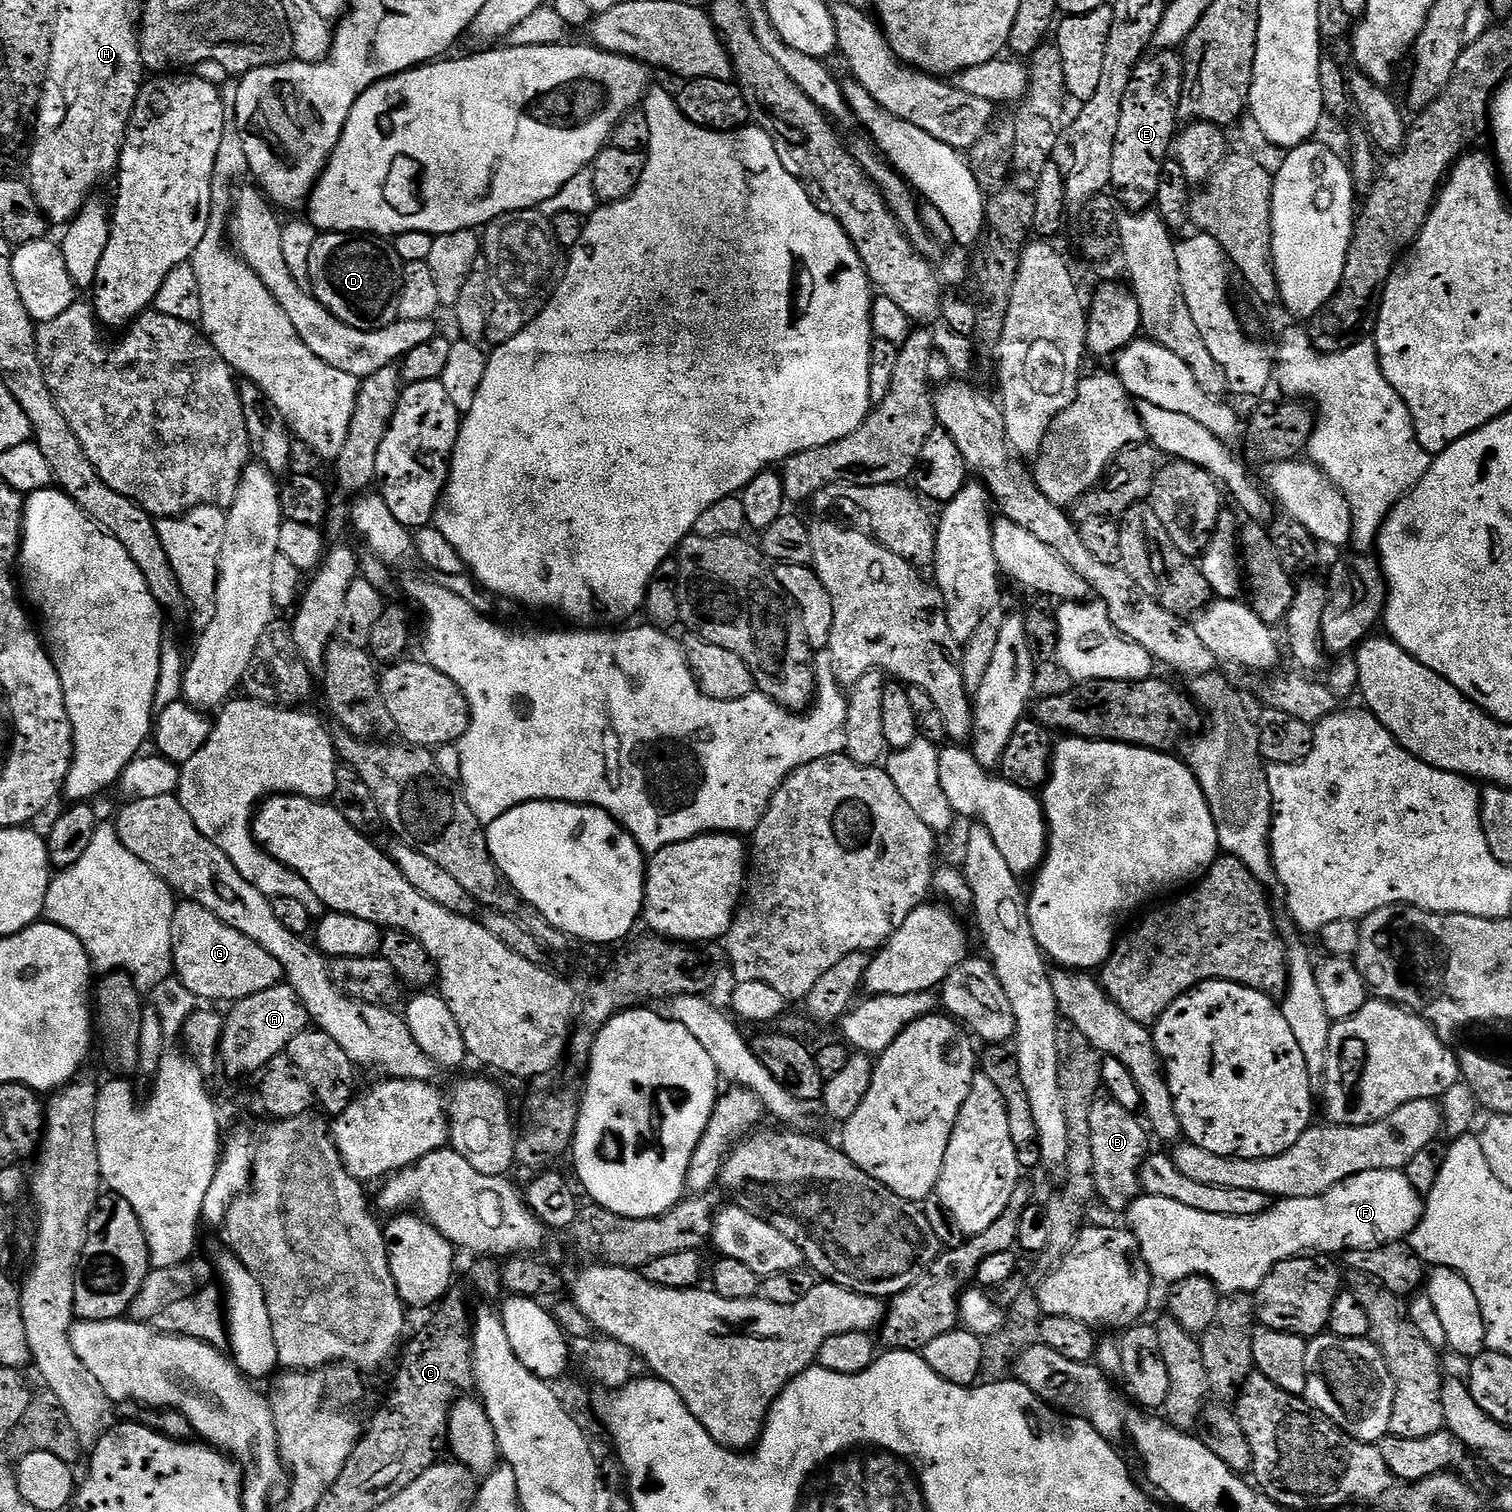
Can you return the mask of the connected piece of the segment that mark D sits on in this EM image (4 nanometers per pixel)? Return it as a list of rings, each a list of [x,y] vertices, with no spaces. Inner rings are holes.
[[[320,232],[310,250],[308,284],[311,295],[322,302],[334,318],[346,322],[346,326],[354,326],[354,330],[382,330],[399,317],[398,298],[404,265],[395,247],[385,237],[362,232]]]

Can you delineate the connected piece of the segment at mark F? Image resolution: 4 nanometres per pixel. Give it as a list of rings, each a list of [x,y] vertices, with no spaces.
[[[1383,1168],[1382,1170],[1366,1170],[1366,1174],[1354,1174],[1346,1182],[1342,1182],[1338,1186],[1334,1186],[1326,1194],[1315,1196],[1314,1198],[1294,1198],[1293,1200],[1282,1200],[1273,1203],[1268,1211],[1258,1214],[1257,1216],[1223,1216],[1222,1214],[1205,1214],[1203,1210],[1194,1210],[1190,1206],[1182,1206],[1182,1202],[1173,1202],[1170,1198],[1158,1198],[1157,1196],[1141,1196],[1132,1203],[1126,1213],[1127,1227],[1138,1238],[1138,1246],[1140,1247],[1140,1257],[1146,1262],[1146,1266],[1151,1270],[1153,1277],[1157,1281],[1168,1280],[1167,1282],[1175,1282],[1185,1280],[1191,1276],[1205,1276],[1207,1280],[1213,1280],[1216,1287],[1221,1293],[1231,1294],[1233,1292],[1246,1292],[1255,1294],[1262,1286],[1262,1282],[1274,1270],[1274,1266],[1278,1266],[1282,1262],[1292,1260],[1295,1256],[1305,1254],[1343,1254],[1353,1252],[1354,1250],[1362,1250],[1363,1248],[1380,1248],[1384,1244],[1403,1241],[1405,1238],[1411,1237],[1413,1230],[1420,1225],[1420,1220],[1424,1217],[1425,1201],[1422,1199],[1421,1193],[1408,1180],[1407,1175],[1403,1171],[1394,1168]]]

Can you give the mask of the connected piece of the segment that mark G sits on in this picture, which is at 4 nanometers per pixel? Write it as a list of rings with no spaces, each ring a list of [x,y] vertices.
[[[184,900],[176,906],[172,931],[172,967],[184,988],[204,1002],[239,1002],[262,990],[270,990],[270,986],[284,980],[284,971],[274,954],[262,950],[258,942],[234,930],[234,926],[226,926],[222,918],[210,914],[206,906],[195,904],[192,900]]]

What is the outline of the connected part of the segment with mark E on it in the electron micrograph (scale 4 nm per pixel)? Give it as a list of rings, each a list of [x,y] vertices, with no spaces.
[[[1160,50],[1155,54],[1157,56],[1152,56],[1153,54],[1145,55],[1144,59],[1132,71],[1130,86],[1126,86],[1126,98],[1122,98],[1122,118],[1118,118],[1118,134],[1114,137],[1114,162],[1110,166],[1110,174],[1112,175],[1110,188],[1114,193],[1115,199],[1118,201],[1119,207],[1132,214],[1151,209],[1155,205],[1156,195],[1158,194],[1158,178],[1162,178],[1162,166],[1164,165],[1164,161],[1169,159],[1172,151],[1172,141],[1175,140],[1178,131],[1178,123],[1176,124],[1176,120],[1178,121],[1180,95],[1184,89],[1184,61],[1172,50]]]

